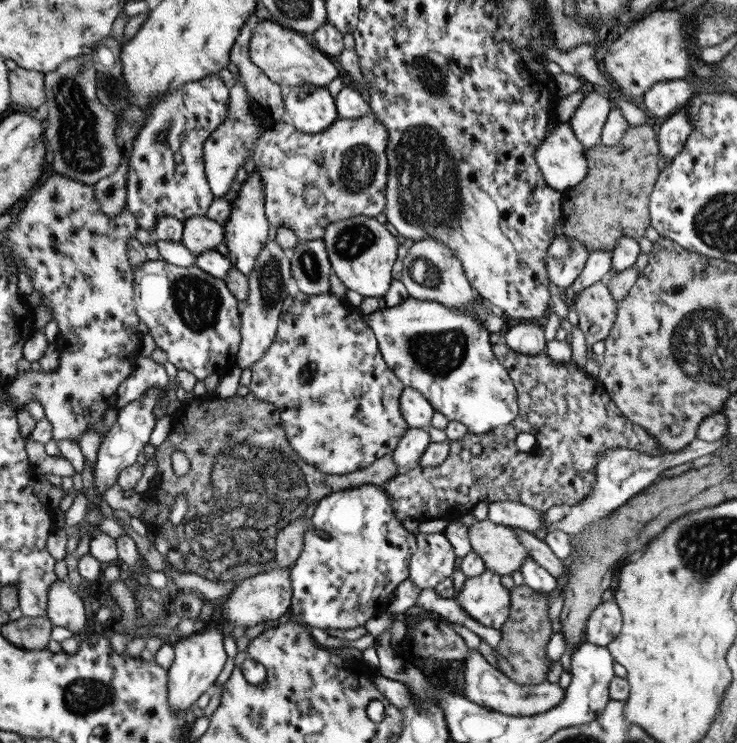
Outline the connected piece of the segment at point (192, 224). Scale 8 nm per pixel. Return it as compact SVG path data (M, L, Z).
M192 216L183 222L182 244L194 256L207 250L216 249L224 242L224 225L206 216Z

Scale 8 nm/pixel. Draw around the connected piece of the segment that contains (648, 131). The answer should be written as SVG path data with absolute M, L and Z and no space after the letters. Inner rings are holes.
M652 122L640 126L628 126L626 134L620 138L617 146L598 144L585 152L588 173L582 182L564 190L562 198L562 230L563 234L580 240L588 252L598 250L613 251L619 238L628 236L638 240L645 236L645 230L651 226L649 214L649 198L660 170L658 161L661 160L659 142L652 129Z

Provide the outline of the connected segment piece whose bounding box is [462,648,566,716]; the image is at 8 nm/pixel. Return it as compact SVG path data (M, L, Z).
M468 648L465 664L462 696L482 708L490 708L508 716L534 716L541 715L564 701L566 690L560 684L548 681L534 685L518 684L492 666L476 649Z

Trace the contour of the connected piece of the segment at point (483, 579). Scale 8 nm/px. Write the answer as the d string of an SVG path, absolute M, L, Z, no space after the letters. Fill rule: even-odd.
M486 570L479 576L466 578L462 583L462 587L455 593L455 600L482 626L499 630L509 616L510 608L510 593L509 590L500 581L501 576L492 570Z

